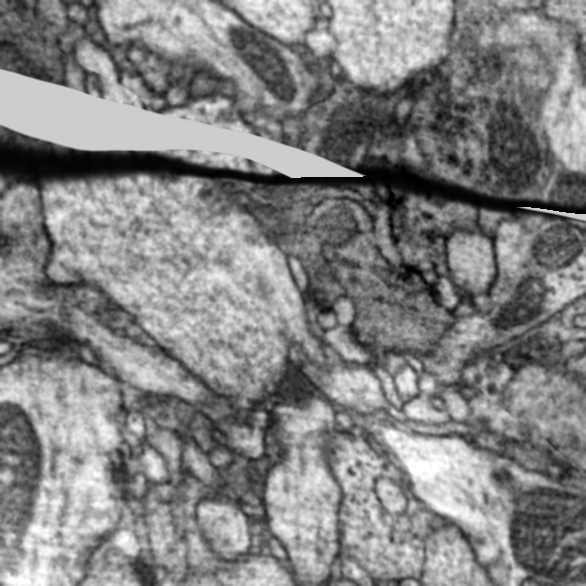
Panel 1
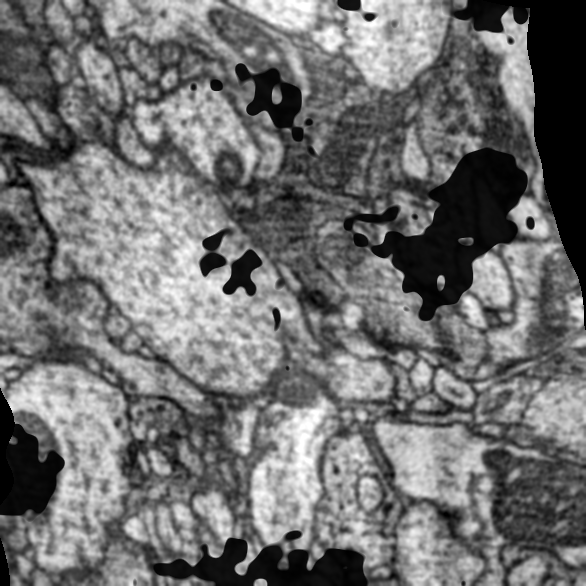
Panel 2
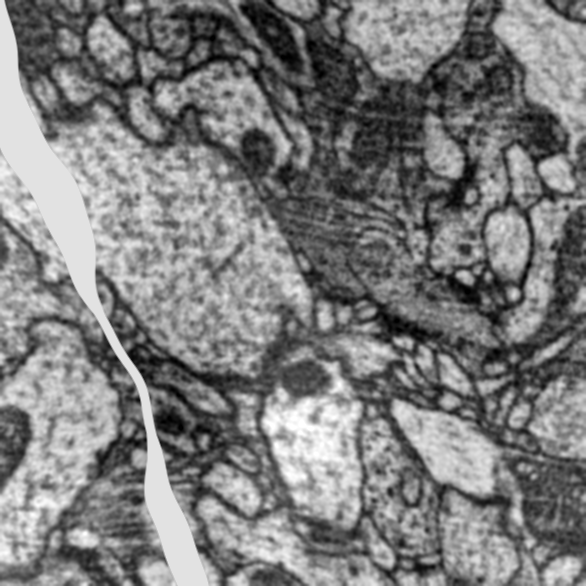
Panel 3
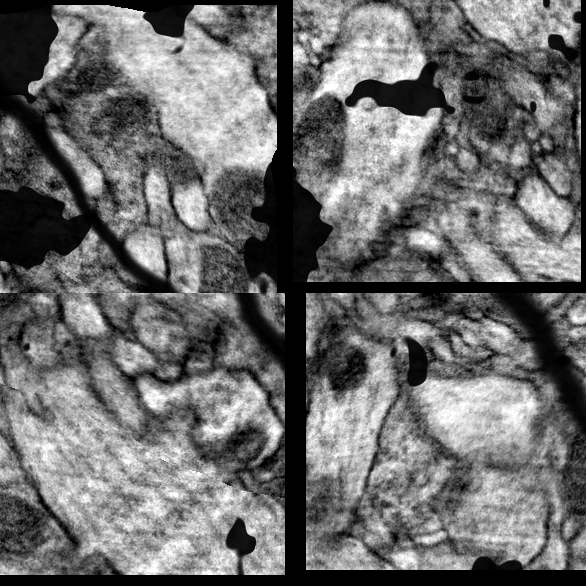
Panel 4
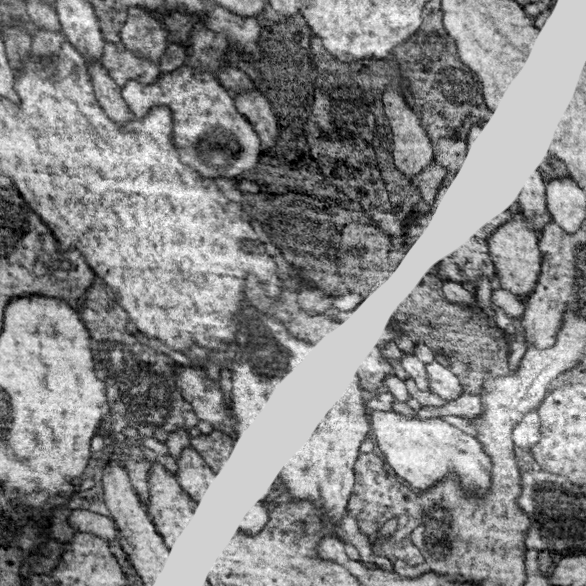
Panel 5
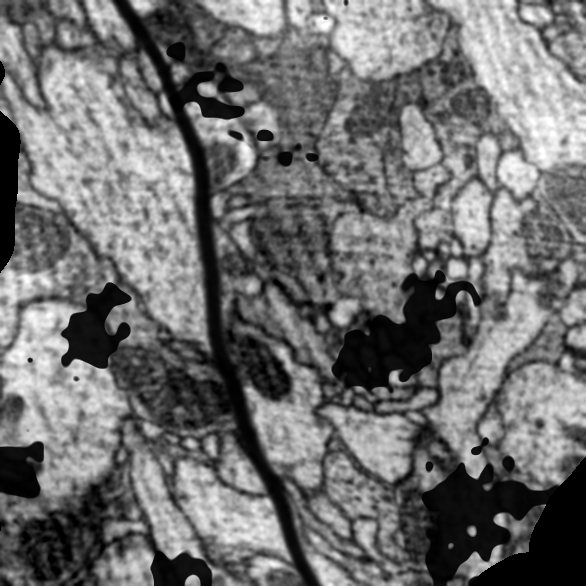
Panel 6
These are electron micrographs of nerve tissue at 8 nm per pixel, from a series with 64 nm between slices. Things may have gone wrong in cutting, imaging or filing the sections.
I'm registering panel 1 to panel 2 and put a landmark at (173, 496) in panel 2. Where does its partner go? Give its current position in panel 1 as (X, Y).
(174, 503)

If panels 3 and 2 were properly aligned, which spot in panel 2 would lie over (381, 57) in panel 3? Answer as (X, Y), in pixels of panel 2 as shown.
(375, 64)

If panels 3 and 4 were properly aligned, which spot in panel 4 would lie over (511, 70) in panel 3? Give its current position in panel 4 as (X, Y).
(145, 99)

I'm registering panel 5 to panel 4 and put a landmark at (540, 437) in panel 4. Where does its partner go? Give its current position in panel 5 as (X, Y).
(499, 487)

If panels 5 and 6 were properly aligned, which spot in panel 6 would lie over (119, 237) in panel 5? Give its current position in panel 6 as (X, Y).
(152, 247)

